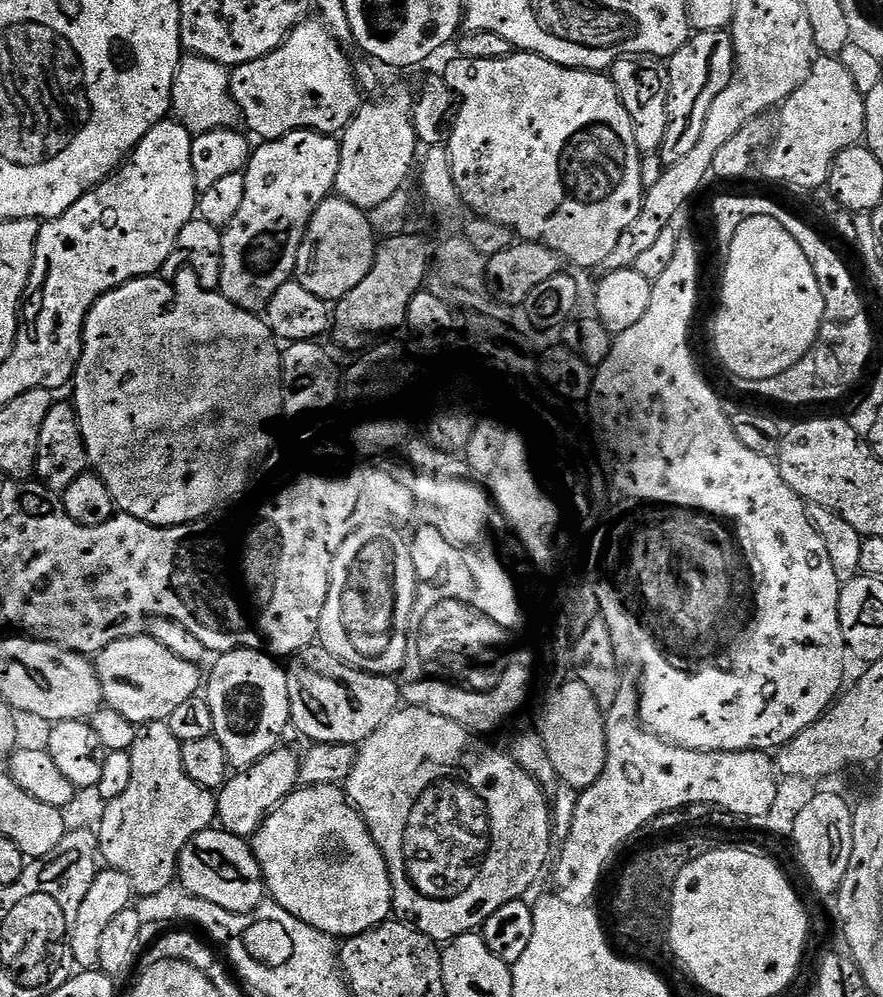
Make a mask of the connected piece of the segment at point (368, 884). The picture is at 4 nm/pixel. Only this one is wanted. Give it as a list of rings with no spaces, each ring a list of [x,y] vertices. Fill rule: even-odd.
[[[335,784],[297,787],[266,817],[250,843],[264,875],[267,895],[294,914],[294,918],[306,922],[306,926],[314,926],[314,930],[322,930],[333,938],[351,938],[371,932],[391,917],[388,915],[393,915],[392,875],[388,872],[388,863],[343,787]]]

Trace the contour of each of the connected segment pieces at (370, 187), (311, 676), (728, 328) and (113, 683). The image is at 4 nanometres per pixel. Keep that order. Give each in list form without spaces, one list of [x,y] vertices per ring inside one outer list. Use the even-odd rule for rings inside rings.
[[[396,84],[393,88],[386,88],[383,89],[383,92],[385,91],[384,96],[377,95],[372,98],[377,98],[377,100],[372,100],[369,104],[368,101],[361,103],[360,109],[339,137],[340,161],[338,162],[338,174],[336,175],[335,195],[365,210],[381,206],[382,202],[403,189],[407,185],[408,175],[411,172],[413,175],[414,165],[418,160],[418,152],[416,156],[418,139],[415,122],[412,120],[413,89],[408,89],[404,84]]]
[[[322,646],[304,649],[289,664],[292,665],[287,665],[286,671],[292,711],[291,727],[297,728],[308,742],[359,746],[401,707],[400,685],[392,676],[377,676],[360,668],[351,668],[349,664],[343,664],[339,658]]]
[[[777,217],[746,218],[738,226],[731,244],[727,245],[728,265],[724,268],[724,285],[720,288],[720,313],[712,328],[712,340],[720,360],[741,381],[774,378],[794,366],[816,345],[821,328],[825,327],[824,295],[814,274],[810,258],[798,242],[781,226]]]
[[[150,634],[122,638],[106,646],[106,650],[95,657],[94,663],[104,691],[104,704],[118,710],[122,718],[130,718],[130,722],[137,726],[159,720],[167,722],[182,702],[197,695],[202,688],[201,669],[170,654],[170,650]]]

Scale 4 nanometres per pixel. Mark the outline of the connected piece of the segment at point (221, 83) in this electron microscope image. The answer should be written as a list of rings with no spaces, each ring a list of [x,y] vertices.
[[[185,55],[174,78],[171,111],[175,119],[193,134],[235,125],[235,120],[239,121],[241,114],[230,91],[229,69],[205,56]]]

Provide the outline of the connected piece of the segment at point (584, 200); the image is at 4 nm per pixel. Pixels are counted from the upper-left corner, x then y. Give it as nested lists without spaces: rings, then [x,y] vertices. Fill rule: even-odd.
[[[519,50],[513,51],[512,55],[506,58],[456,60],[448,69],[443,69],[442,75],[458,97],[458,107],[455,109],[454,119],[450,124],[450,135],[447,137],[446,147],[450,166],[454,170],[454,182],[458,186],[465,205],[469,209],[472,207],[471,211],[477,216],[510,226],[516,231],[521,241],[545,244],[547,248],[555,248],[561,257],[567,261],[569,259],[580,268],[599,269],[600,264],[606,262],[606,257],[618,246],[618,240],[622,238],[630,222],[638,218],[644,205],[646,191],[642,178],[643,155],[638,146],[638,138],[634,138],[634,122],[614,86],[611,75],[604,72],[587,72],[585,68],[567,68],[533,52]]]

